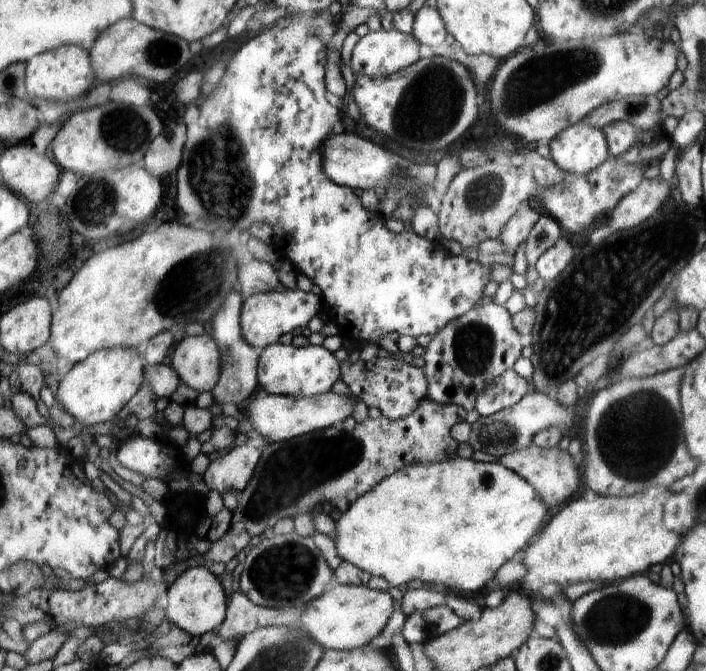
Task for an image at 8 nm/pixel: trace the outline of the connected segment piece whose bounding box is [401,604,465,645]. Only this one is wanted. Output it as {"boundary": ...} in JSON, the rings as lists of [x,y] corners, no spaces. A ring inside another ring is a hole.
{"boundary":[[[444,604],[409,614],[405,618],[401,633],[408,644],[423,645],[426,641],[459,627],[464,621]]]}

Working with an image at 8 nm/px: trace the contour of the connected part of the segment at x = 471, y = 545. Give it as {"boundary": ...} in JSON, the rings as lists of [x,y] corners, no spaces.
{"boundary":[[[459,456],[429,465],[413,464],[384,479],[342,513],[336,521],[333,541],[343,561],[371,575],[382,576],[393,591],[402,584],[428,583],[457,594],[476,592],[496,576],[506,560],[528,544],[540,524],[544,526],[548,504],[542,504],[542,499],[524,477],[500,463],[481,463]]]}

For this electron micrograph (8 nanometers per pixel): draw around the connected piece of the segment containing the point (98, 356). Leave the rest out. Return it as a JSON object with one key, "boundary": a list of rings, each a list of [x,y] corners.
{"boundary":[[[133,348],[102,349],[81,360],[61,378],[57,400],[81,426],[92,426],[112,420],[144,384],[145,360]]]}

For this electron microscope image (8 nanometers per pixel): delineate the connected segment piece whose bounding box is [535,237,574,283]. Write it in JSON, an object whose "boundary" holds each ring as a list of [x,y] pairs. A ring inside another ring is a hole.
{"boundary":[[[561,237],[538,258],[535,268],[539,277],[547,283],[556,278],[573,258],[572,246]]]}

